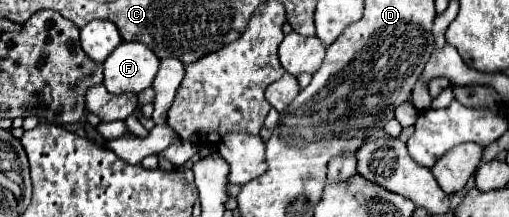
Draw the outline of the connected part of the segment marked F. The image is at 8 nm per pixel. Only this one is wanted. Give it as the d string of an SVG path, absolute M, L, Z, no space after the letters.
M122 41L104 61L104 87L114 93L142 93L152 85L160 59L138 41Z

